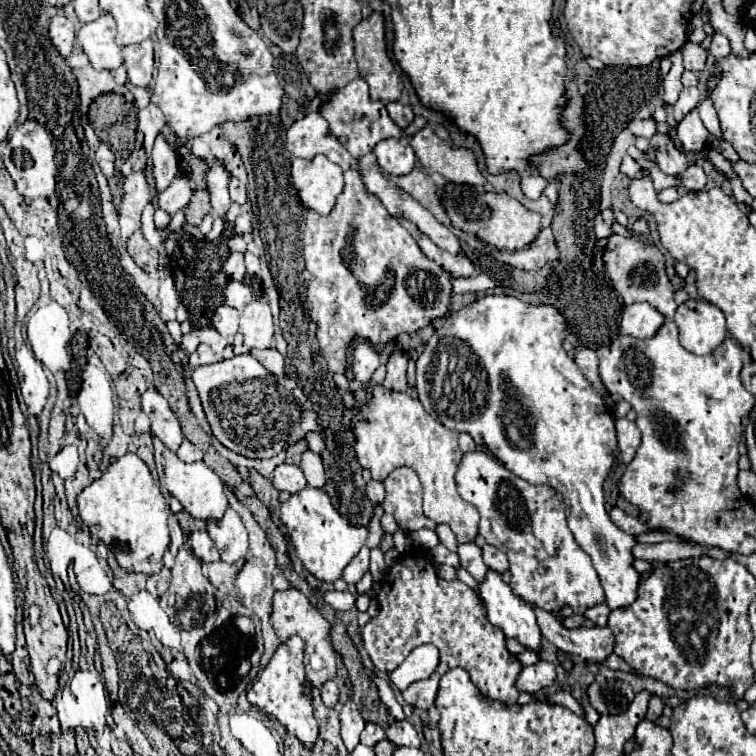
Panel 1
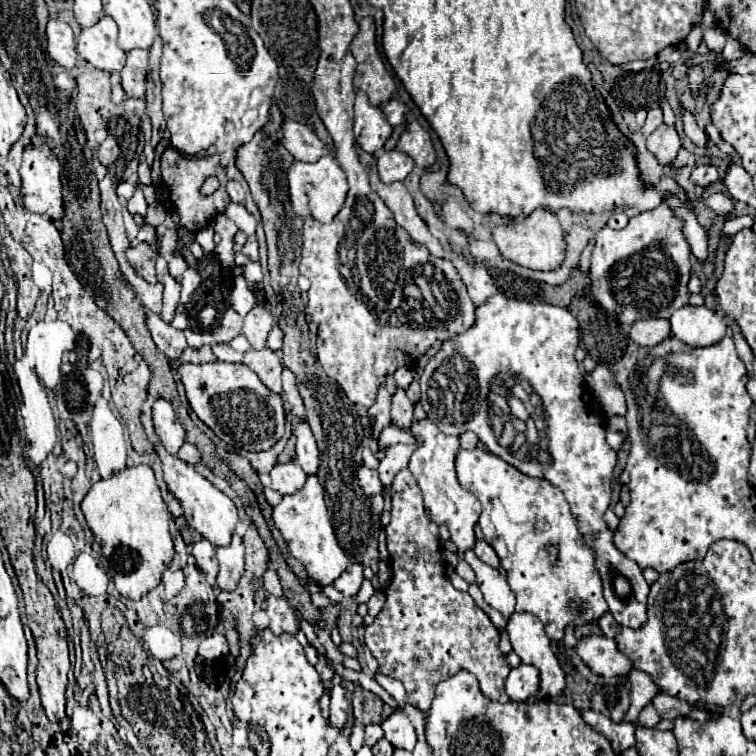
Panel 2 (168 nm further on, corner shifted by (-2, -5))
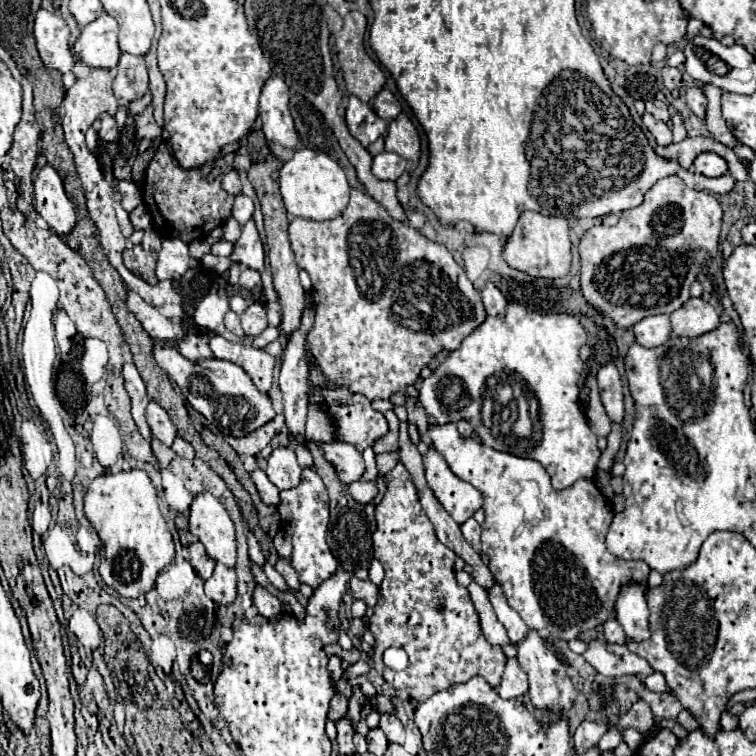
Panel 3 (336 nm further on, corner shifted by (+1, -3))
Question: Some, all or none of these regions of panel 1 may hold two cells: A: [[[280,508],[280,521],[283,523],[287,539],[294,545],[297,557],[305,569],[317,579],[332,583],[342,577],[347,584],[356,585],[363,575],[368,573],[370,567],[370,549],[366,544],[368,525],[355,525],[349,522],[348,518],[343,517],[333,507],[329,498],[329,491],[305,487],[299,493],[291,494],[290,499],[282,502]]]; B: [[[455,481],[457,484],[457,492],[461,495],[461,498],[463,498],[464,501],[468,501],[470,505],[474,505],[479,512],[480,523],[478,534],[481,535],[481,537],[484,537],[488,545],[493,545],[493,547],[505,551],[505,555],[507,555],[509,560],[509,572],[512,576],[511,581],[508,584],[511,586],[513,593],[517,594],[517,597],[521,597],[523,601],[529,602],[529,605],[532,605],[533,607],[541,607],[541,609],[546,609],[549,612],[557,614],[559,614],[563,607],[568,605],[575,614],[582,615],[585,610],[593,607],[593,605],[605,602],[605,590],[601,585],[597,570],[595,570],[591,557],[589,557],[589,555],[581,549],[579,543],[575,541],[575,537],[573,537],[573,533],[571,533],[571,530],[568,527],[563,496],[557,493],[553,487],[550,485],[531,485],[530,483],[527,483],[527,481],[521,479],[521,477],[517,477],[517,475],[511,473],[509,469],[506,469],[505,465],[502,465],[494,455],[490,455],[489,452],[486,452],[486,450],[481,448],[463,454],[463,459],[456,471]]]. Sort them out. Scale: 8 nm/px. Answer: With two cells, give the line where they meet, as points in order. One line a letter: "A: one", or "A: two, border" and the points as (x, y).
A: two, border (366, 544), (344, 567), (342, 576)
B: one

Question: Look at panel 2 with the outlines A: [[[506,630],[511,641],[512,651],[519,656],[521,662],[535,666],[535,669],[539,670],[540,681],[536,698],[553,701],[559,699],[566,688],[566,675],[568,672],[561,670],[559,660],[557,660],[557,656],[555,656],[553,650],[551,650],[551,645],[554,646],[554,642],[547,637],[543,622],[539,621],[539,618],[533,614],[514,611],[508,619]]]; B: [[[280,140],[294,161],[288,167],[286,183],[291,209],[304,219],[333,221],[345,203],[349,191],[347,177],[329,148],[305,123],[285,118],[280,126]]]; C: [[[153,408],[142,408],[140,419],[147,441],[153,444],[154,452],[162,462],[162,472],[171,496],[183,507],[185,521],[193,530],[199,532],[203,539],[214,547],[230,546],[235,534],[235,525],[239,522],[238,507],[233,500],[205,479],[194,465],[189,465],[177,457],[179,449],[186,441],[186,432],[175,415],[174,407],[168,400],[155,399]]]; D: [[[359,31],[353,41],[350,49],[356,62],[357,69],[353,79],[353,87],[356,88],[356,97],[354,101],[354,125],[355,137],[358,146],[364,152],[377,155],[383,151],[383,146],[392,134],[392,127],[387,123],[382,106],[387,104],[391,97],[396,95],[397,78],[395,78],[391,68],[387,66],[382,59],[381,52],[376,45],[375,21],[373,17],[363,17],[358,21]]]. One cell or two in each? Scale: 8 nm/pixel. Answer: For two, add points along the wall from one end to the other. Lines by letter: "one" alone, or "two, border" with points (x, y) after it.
A: one
B: two, border (329, 153), (325, 153), (315, 161), (294, 161)
C: two, border (152, 408), (151, 421), (156, 436), (160, 443), (175, 456)
D: two, border (356, 91), (360, 89), (372, 105), (381, 107)

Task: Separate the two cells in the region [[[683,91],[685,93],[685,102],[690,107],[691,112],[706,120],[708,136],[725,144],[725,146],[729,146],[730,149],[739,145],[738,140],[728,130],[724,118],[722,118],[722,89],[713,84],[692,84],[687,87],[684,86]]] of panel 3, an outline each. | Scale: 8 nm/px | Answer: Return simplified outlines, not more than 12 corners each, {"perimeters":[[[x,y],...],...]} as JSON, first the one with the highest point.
{"perimeters":[[[701,84],[684,86],[691,112],[705,119],[707,99]],[[701,85],[706,95],[708,136],[733,149],[739,145],[721,114],[722,89]]]}

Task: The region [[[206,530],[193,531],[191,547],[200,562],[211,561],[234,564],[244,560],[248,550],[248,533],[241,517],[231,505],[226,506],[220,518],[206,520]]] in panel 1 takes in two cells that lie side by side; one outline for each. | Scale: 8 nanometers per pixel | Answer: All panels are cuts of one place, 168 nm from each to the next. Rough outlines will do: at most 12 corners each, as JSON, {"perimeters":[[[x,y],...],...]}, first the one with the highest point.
{"perimeters":[[[231,505],[206,520],[220,560],[244,560],[248,533]],[[207,530],[193,531],[191,547],[200,562],[220,560]]]}

